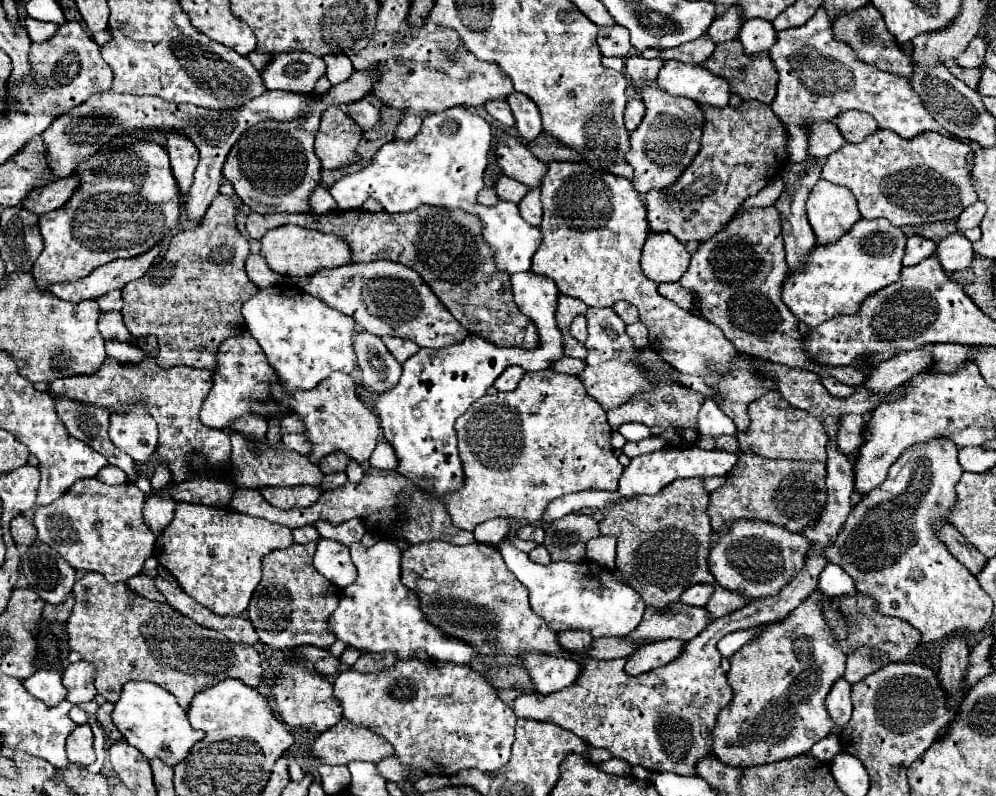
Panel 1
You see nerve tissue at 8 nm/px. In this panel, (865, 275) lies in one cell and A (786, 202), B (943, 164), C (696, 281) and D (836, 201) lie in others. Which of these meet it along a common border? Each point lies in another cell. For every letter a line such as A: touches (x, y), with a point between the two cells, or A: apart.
A: touches (802, 260)
B: touches (883, 218)
C: touches (784, 302)
D: touches (839, 238)

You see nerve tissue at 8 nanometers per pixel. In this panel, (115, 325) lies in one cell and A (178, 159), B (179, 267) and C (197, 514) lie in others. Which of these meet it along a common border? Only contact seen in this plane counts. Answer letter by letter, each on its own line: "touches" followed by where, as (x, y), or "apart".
A: apart
B: touches (125, 323)
C: apart

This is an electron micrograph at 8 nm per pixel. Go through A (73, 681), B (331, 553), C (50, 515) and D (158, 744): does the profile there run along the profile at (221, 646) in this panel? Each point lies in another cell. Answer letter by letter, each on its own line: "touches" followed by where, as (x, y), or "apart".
A: touches (95, 671)
B: apart
C: touches (105, 578)
D: touches (155, 684)

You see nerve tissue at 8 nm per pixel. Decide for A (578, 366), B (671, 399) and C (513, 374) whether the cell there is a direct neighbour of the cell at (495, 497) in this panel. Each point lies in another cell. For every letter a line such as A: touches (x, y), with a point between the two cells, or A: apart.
A: touches (560, 372)
B: touches (608, 422)
C: touches (515, 387)

